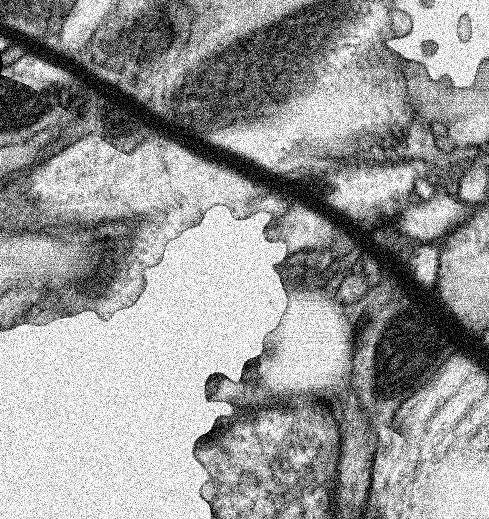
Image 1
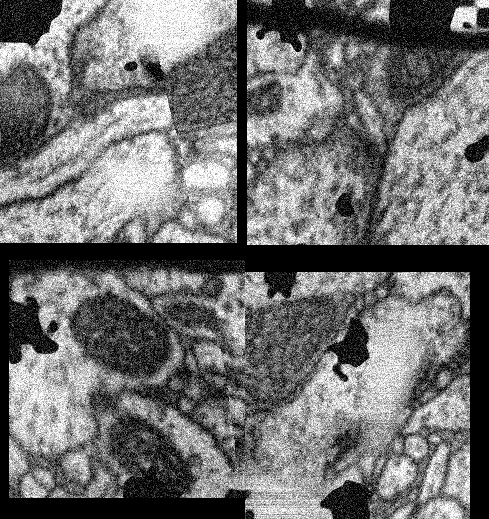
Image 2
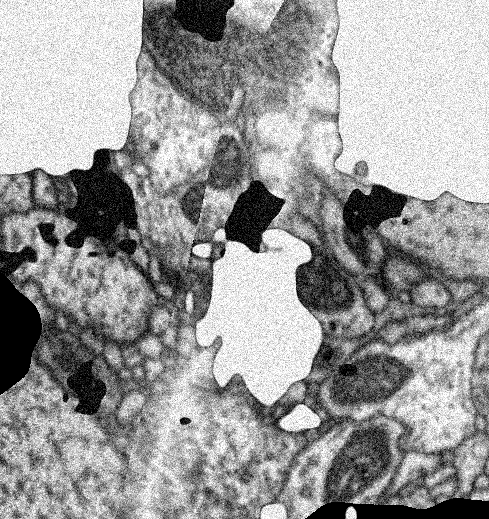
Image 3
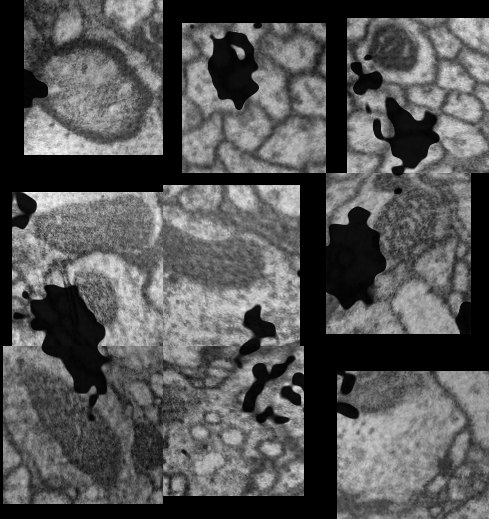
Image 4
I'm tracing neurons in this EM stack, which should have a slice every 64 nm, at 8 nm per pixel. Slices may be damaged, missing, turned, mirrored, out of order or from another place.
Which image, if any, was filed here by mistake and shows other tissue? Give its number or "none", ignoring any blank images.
4

